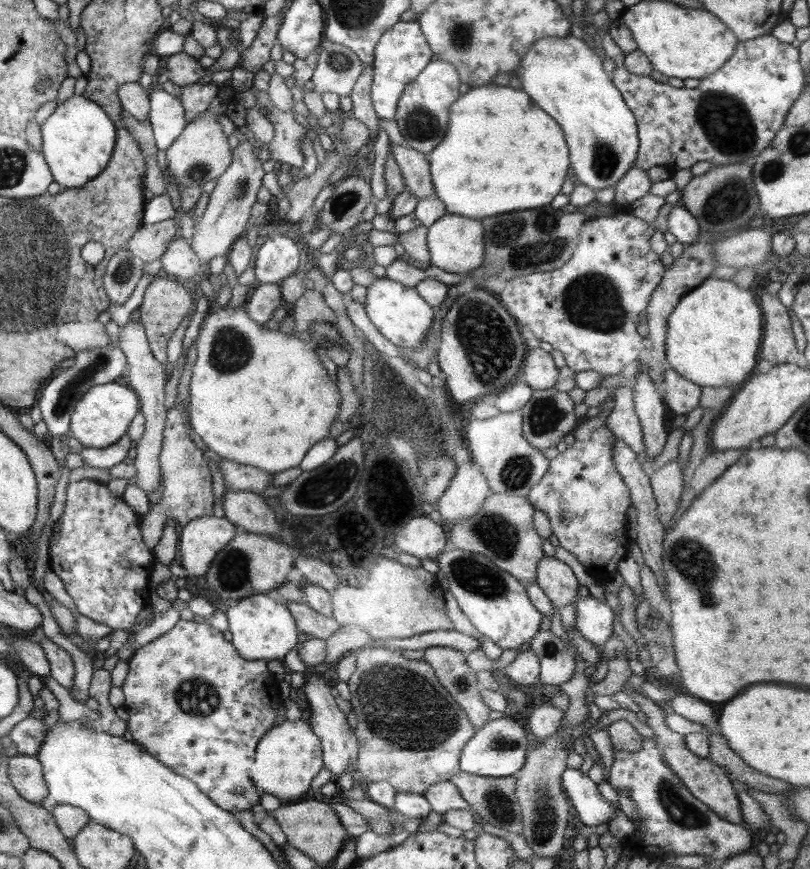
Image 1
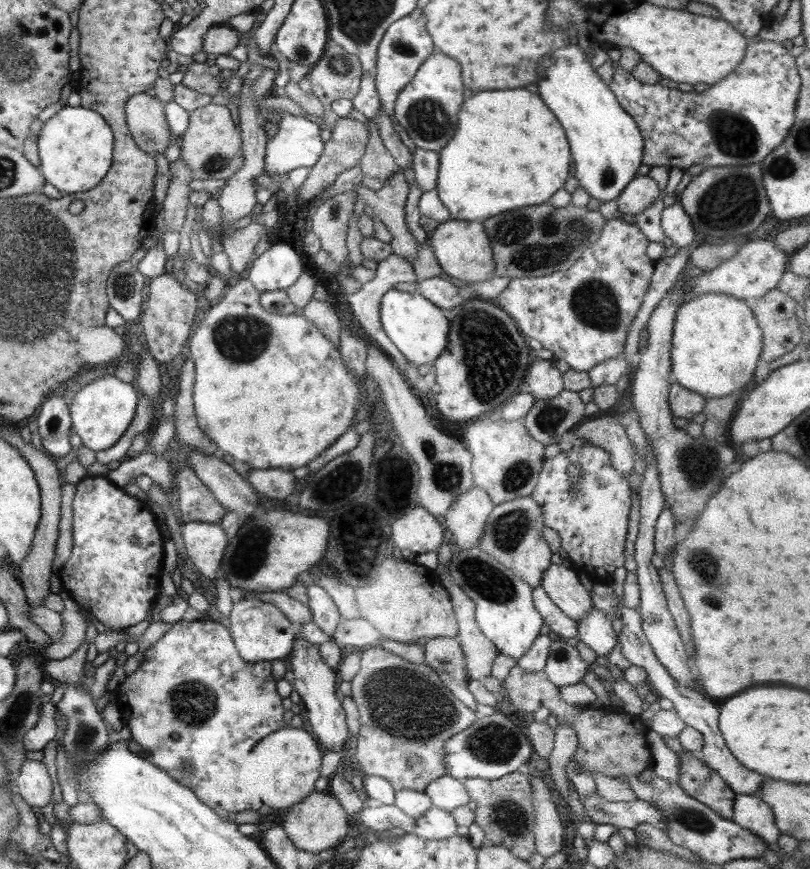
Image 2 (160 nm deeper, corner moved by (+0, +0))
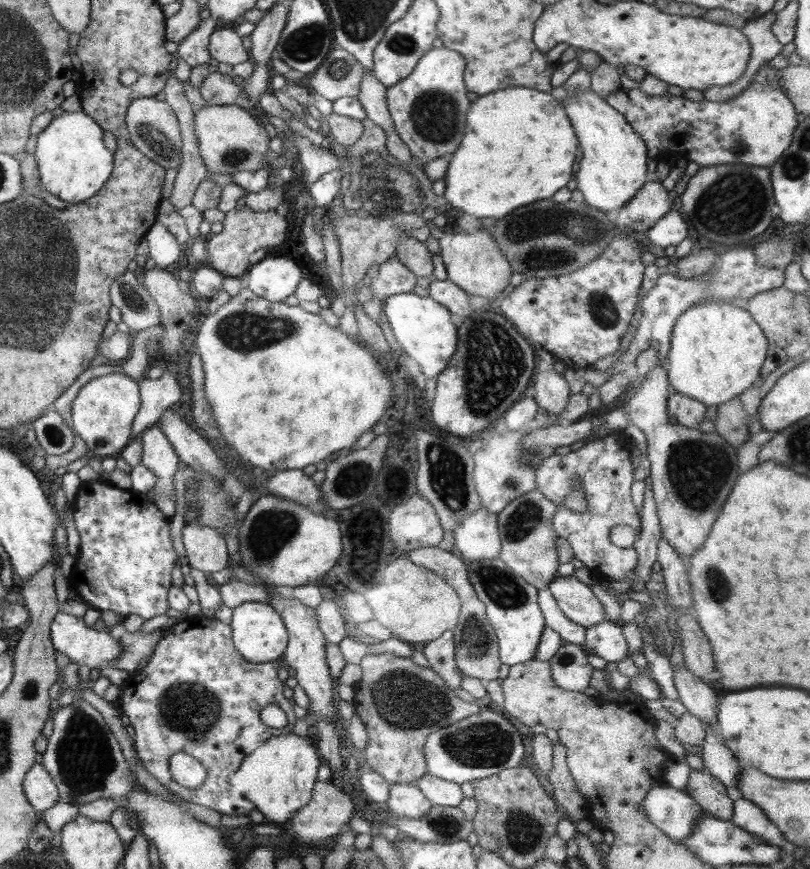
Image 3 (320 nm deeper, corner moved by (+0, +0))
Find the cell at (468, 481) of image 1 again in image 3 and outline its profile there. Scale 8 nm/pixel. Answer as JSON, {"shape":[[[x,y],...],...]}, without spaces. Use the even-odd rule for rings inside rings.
{"shape":[[[481,506],[469,514],[454,530],[454,551],[465,561],[498,559],[500,533],[497,515]]]}

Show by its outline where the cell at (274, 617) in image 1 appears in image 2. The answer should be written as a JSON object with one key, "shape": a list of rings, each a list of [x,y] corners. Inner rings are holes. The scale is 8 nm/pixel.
{"shape":[[[253,596],[245,597],[233,604],[229,620],[232,640],[246,662],[272,661],[291,654],[297,628],[277,606]]]}

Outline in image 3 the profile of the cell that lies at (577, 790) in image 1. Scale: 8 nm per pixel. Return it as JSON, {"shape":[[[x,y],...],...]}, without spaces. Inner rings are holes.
{"shape":[[[655,784],[641,802],[641,809],[658,830],[675,843],[689,839],[692,825],[701,816],[701,806],[684,790]]]}

